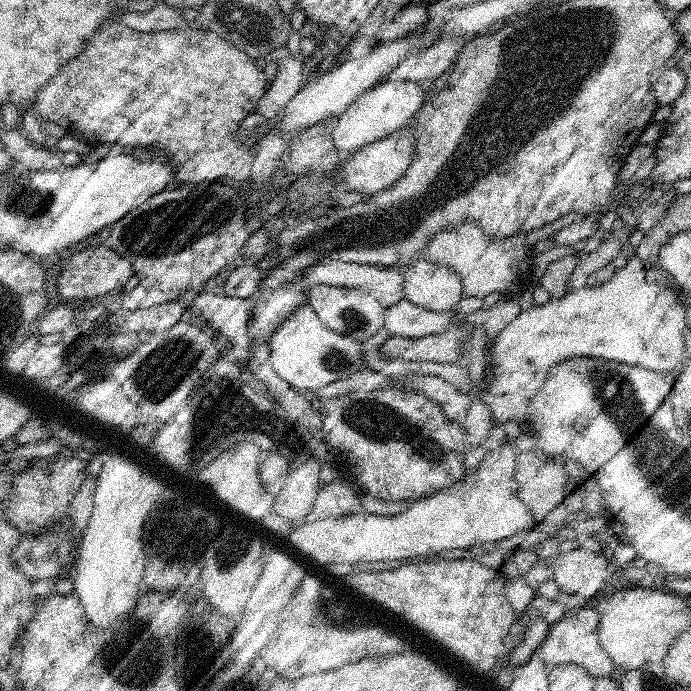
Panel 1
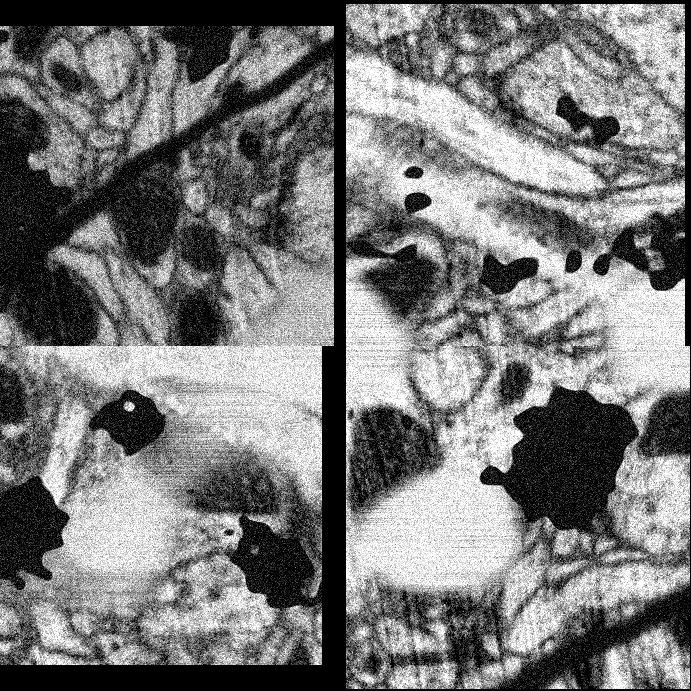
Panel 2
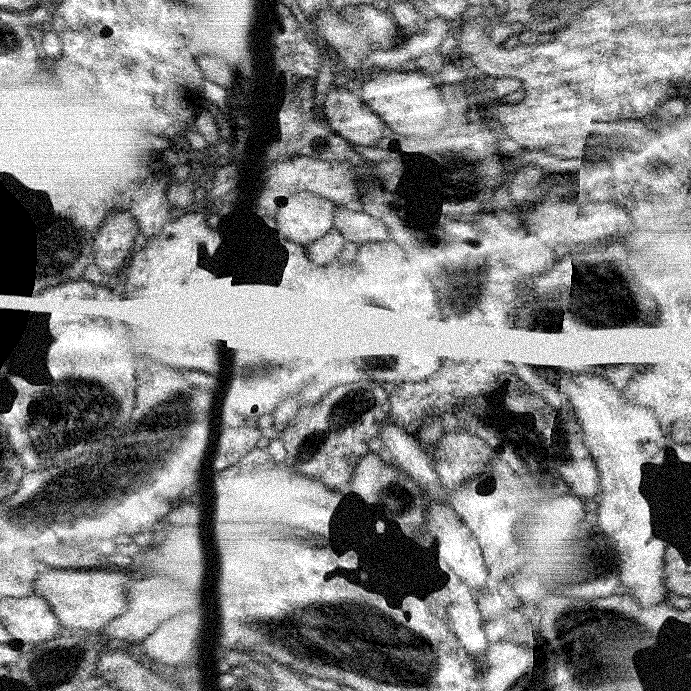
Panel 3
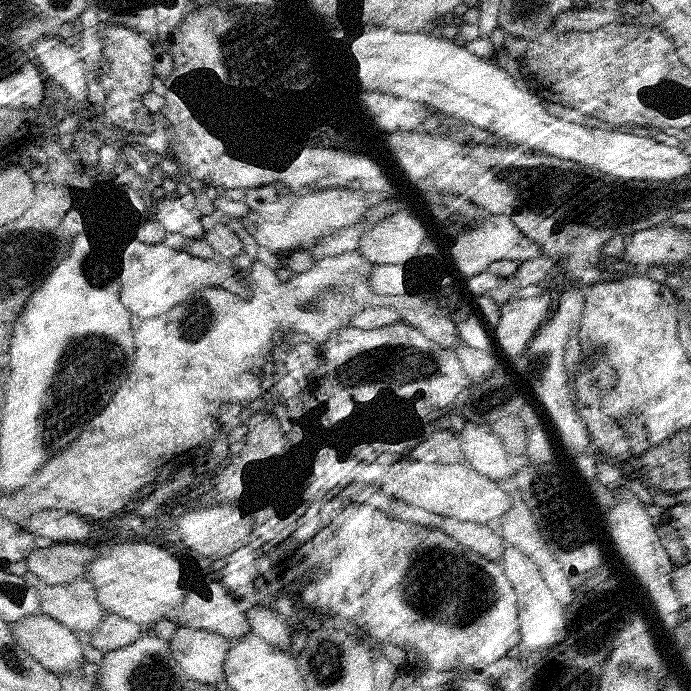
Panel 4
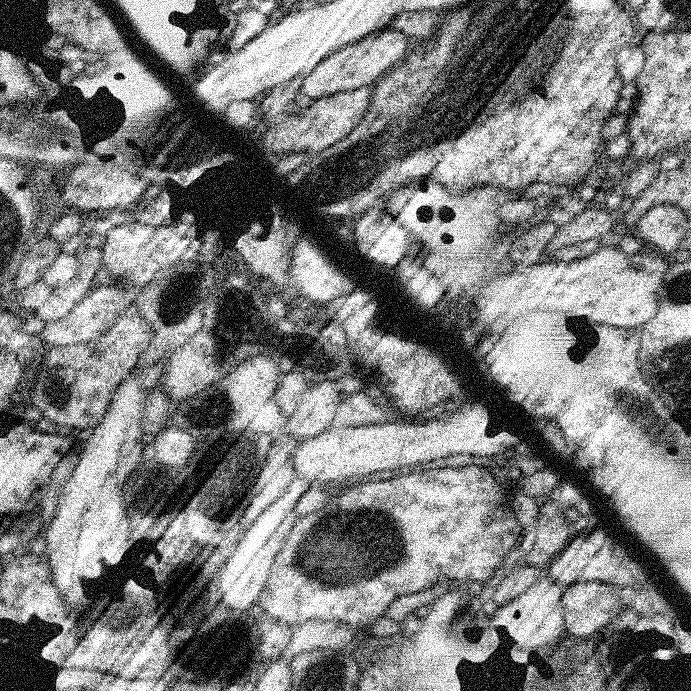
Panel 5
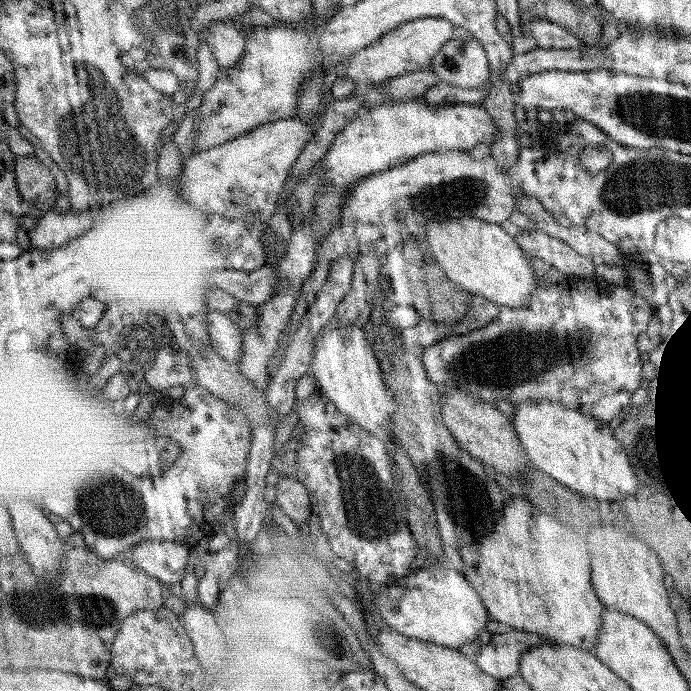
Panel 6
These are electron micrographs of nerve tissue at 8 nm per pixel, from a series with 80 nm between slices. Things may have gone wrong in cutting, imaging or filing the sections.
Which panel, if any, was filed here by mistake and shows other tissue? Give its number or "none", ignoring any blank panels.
6

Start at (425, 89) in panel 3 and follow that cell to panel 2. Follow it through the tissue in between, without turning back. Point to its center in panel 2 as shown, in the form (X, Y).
(294, 428)

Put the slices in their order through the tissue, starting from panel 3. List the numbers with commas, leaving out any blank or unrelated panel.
3, 1, 5, 4, 2

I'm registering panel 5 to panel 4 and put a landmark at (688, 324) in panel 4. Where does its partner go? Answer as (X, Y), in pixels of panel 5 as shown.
(83, 265)

